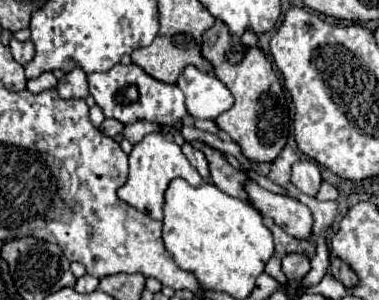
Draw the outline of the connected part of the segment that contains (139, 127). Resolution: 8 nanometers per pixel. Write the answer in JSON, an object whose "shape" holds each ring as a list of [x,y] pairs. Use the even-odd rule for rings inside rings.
{"shape":[[[138,120],[138,122],[126,124],[122,134],[124,134],[126,140],[130,140],[130,144],[138,144],[148,132],[160,132],[160,126],[158,124],[148,124],[146,120]]]}

